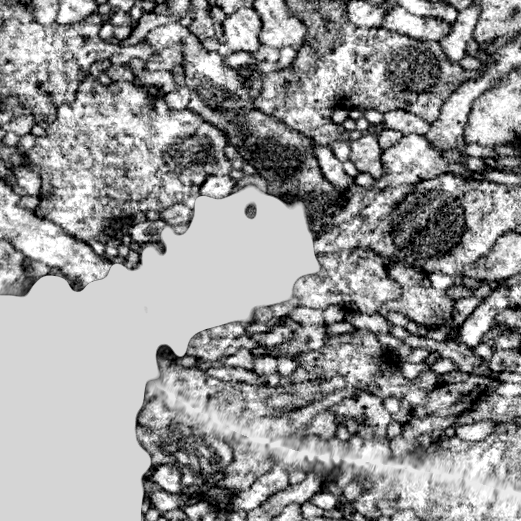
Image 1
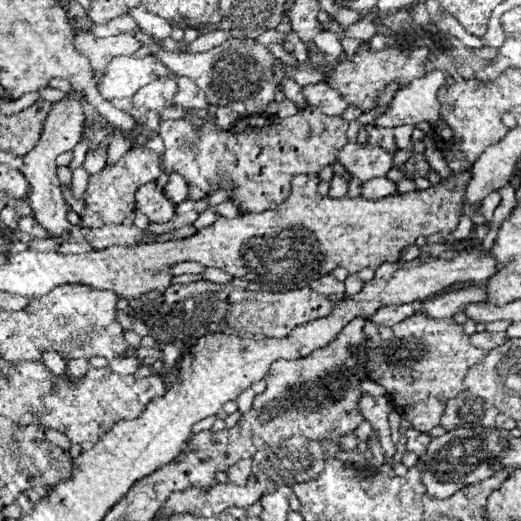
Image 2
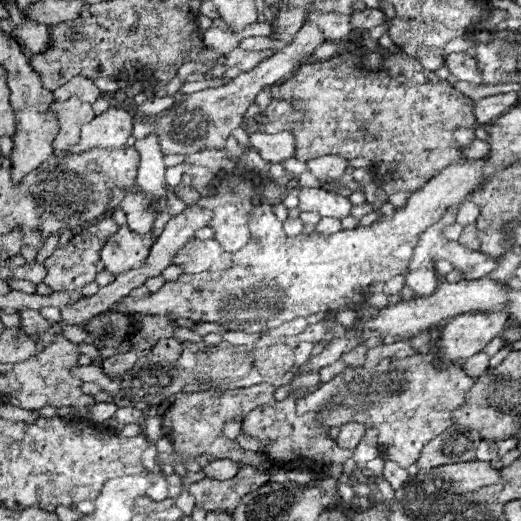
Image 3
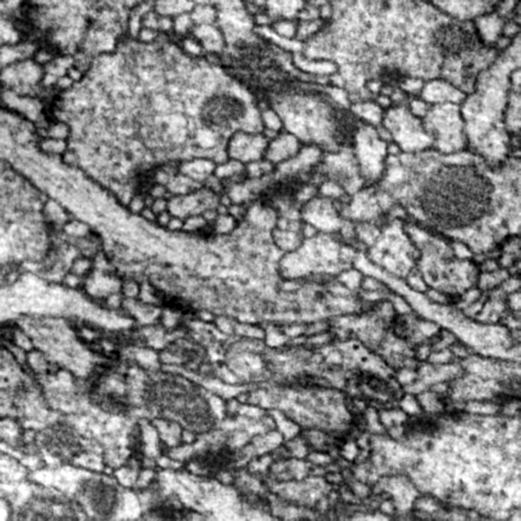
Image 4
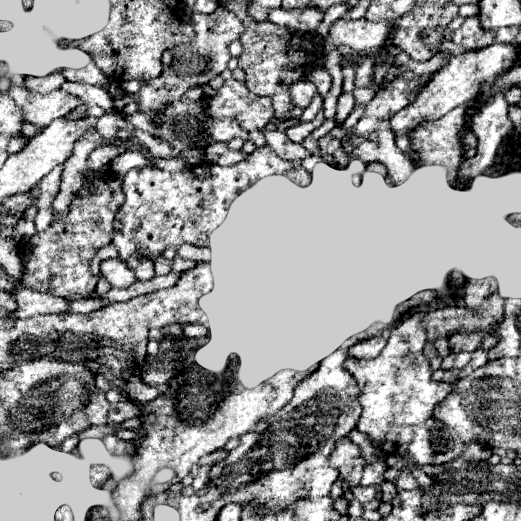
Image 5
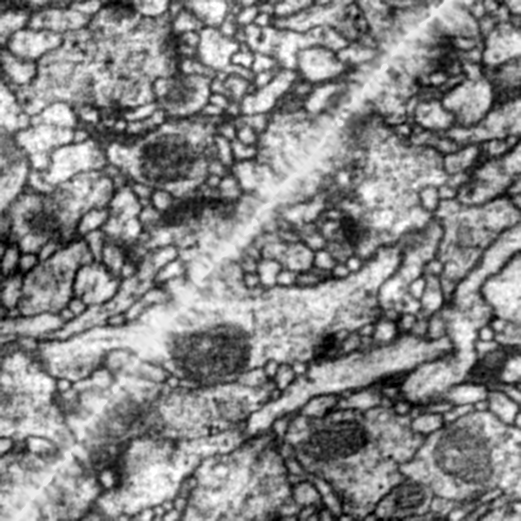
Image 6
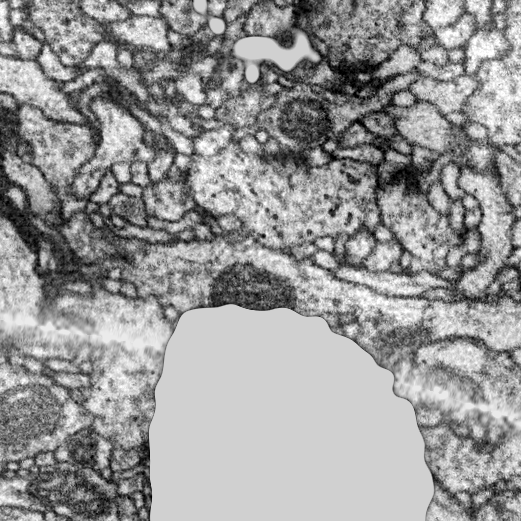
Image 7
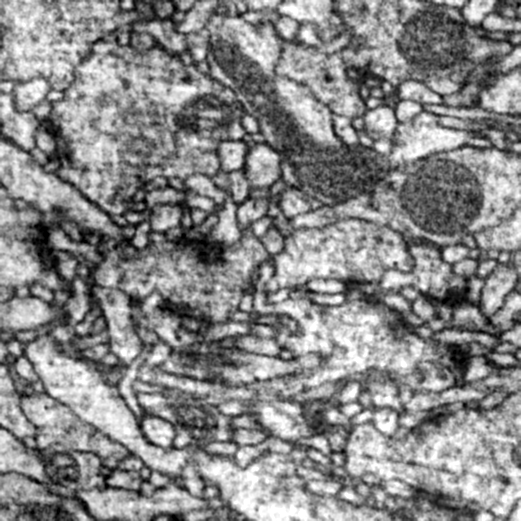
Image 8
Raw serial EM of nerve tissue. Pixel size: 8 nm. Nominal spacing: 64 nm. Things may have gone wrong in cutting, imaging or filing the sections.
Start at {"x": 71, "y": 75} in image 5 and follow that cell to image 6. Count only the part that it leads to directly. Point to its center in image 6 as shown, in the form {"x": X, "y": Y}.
{"x": 88, "y": 115}

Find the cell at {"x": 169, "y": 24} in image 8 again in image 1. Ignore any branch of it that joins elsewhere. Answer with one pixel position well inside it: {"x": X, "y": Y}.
{"x": 160, "y": 80}

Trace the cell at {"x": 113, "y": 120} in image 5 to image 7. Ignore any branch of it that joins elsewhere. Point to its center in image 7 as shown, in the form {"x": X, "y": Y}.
{"x": 382, "y": 126}

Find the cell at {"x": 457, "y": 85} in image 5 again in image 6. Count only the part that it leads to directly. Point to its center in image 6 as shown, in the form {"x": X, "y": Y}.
{"x": 520, "y": 116}

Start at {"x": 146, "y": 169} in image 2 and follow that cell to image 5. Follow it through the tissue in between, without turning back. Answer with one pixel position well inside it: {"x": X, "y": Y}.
{"x": 58, "y": 260}

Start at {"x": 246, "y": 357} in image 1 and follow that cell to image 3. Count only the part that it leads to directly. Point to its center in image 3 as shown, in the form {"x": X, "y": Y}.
{"x": 240, "y": 337}

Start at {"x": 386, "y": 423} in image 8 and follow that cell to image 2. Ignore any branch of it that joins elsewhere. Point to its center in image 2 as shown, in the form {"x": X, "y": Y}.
{"x": 146, "y": 356}

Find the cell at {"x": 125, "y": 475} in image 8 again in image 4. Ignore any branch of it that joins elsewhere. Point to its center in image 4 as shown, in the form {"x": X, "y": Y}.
{"x": 128, "y": 475}

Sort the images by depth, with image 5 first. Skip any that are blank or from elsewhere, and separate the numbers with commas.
5, 7, 2, 6, 3, 4, 1, 8

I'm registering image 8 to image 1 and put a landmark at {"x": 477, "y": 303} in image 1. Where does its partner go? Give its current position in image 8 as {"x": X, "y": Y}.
{"x": 490, "y": 276}

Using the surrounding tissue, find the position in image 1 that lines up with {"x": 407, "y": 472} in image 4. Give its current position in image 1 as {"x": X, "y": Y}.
{"x": 414, "y": 506}

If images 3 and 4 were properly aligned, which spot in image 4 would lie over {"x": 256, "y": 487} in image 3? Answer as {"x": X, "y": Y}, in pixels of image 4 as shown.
{"x": 264, "y": 487}

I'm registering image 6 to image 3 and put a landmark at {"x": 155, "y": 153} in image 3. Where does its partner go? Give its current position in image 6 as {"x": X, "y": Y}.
{"x": 132, "y": 183}

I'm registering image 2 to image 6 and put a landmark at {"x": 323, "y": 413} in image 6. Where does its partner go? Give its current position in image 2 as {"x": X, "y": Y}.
{"x": 393, "y": 323}

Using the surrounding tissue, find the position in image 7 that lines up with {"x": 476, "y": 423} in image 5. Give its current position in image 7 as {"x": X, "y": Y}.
{"x": 51, "y": 432}

